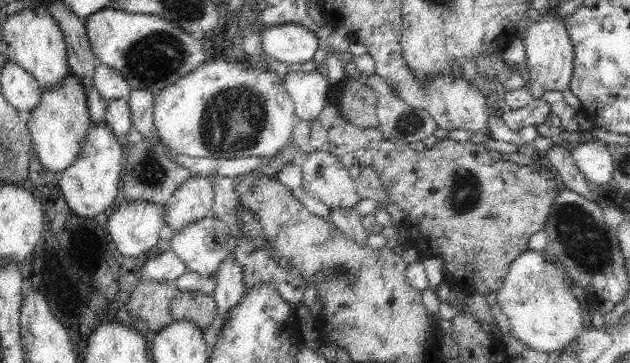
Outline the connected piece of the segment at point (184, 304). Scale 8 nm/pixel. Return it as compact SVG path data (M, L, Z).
M181 291L172 300L170 315L172 321L186 319L192 321L199 329L207 329L217 313L217 304L213 294L198 291Z

